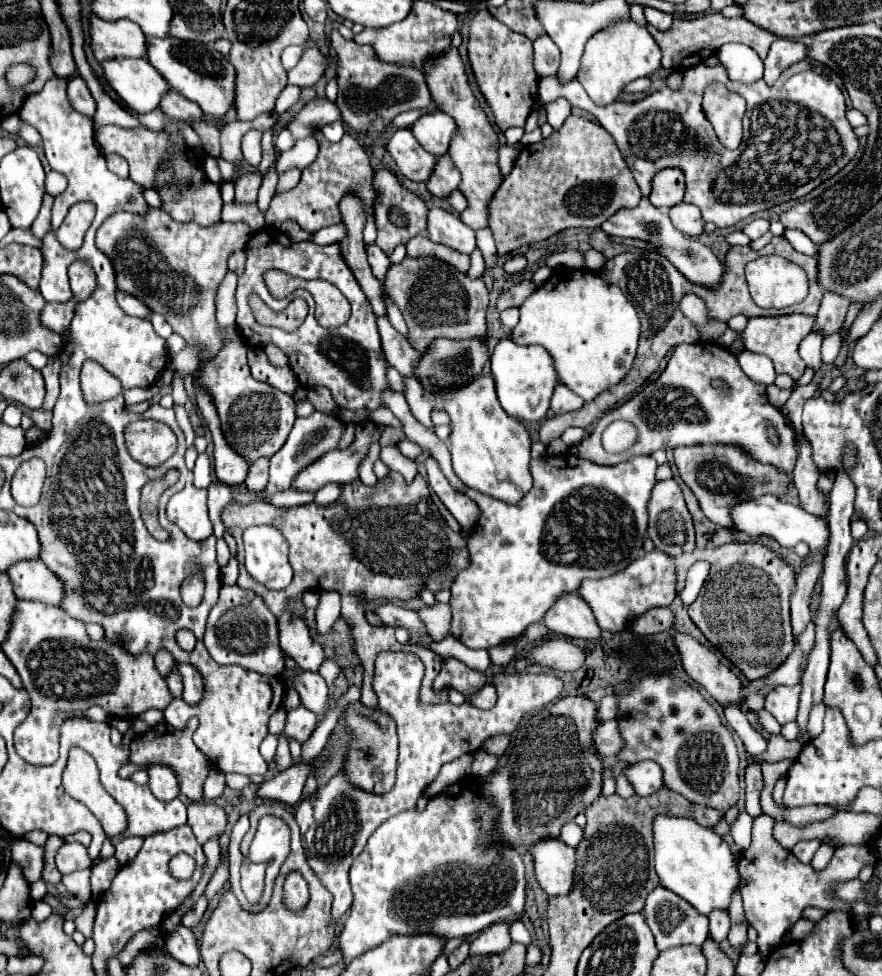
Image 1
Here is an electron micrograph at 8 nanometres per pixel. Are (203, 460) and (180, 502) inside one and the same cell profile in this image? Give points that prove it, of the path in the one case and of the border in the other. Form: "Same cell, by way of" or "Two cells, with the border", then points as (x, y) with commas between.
Two cells, with the border (191, 471), (193, 476), (193, 485), (197, 489), (207, 490)

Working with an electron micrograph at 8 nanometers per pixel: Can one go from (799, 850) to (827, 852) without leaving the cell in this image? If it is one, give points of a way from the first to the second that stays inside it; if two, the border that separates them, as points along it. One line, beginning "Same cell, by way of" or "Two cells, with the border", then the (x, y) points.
Two cells, with the border (810, 864), (815, 853), (818, 851), (822, 844)

